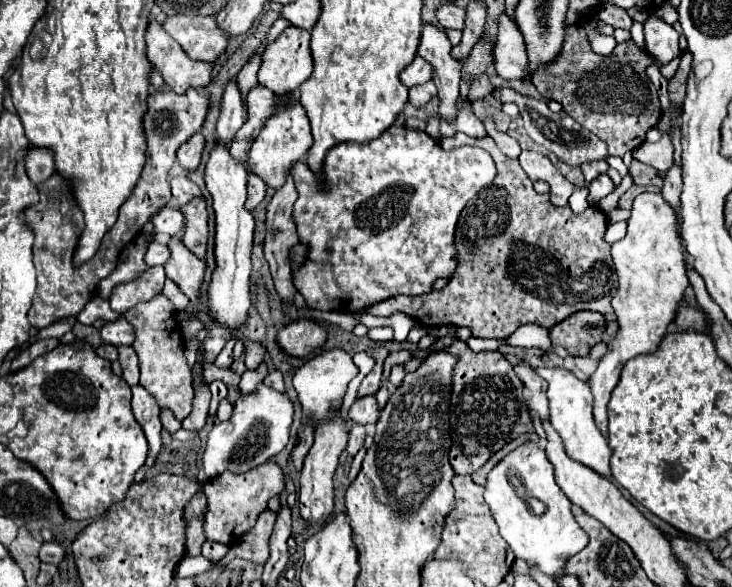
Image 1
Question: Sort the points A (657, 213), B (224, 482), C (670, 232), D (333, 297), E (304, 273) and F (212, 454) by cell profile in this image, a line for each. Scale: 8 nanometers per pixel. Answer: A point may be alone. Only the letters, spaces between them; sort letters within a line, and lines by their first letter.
A C
B
D E
F

